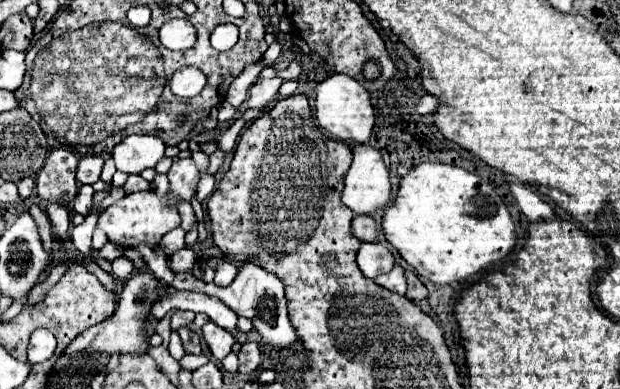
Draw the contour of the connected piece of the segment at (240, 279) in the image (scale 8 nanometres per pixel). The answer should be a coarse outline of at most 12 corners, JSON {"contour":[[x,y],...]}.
{"contour":[[253,263],[231,287],[205,283],[237,315],[251,319],[267,343],[289,347],[287,317],[279,277]]}

